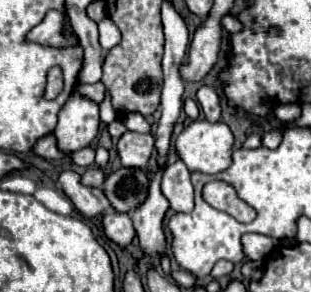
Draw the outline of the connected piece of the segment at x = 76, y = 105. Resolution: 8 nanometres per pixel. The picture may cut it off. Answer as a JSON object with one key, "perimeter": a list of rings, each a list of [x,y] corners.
{"perimeter":[[[73,91],[61,109],[59,123],[53,133],[59,149],[65,153],[89,147],[99,133],[99,105],[83,99],[79,91]]]}

